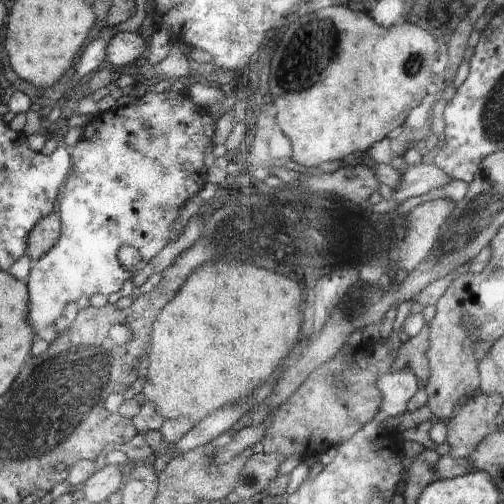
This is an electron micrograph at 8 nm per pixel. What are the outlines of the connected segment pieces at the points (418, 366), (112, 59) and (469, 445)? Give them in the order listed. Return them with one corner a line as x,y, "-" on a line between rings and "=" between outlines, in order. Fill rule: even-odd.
425,323
424,328
406,342
402,344
399,353
391,364
390,371
398,372
409,370
416,375
420,384
426,383
430,374
429,364
425,352
429,347
429,323
=
119,32
109,40
104,62
115,67
124,67
138,60
145,46
146,43
137,32
=
482,392
464,400
455,413
446,421
449,454
453,457
470,458
477,444
497,425
494,421
501,410
502,395

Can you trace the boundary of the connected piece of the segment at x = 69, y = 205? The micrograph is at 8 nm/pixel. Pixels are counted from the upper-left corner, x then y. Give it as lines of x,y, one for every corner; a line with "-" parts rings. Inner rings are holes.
177,88
164,93
149,91
136,97
130,105
115,106
88,121
79,142
69,147
73,155
74,172
66,179
66,186
58,201
60,236
48,252
30,261
31,269
26,280
30,288
30,300
34,300
34,304
30,304
30,324
34,324
34,332
55,325
66,304
72,300
118,292
126,280
131,280
171,242
170,229
178,220
184,204
206,184
204,150
212,141
216,124
210,114
209,107
197,105
188,92
-
122,244
131,244
140,253
141,261
132,270
122,268
118,260
118,248

